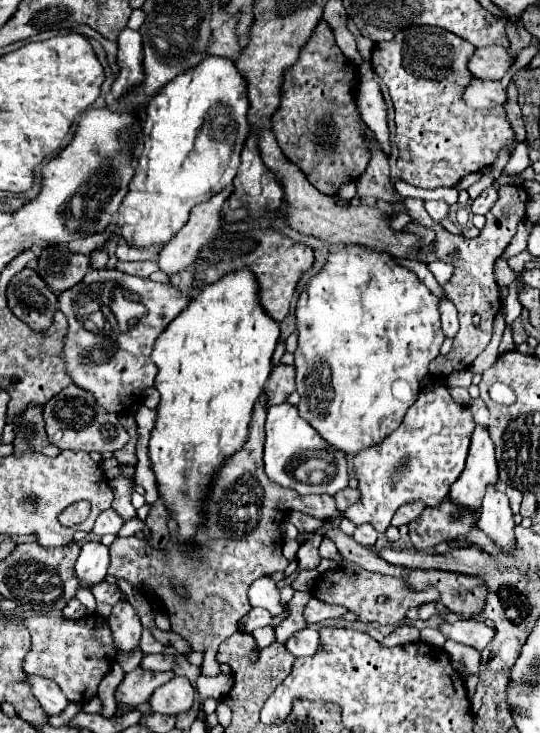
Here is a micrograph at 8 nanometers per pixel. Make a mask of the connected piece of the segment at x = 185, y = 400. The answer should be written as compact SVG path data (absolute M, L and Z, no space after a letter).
M249 269L227 273L221 281L215 281L215 285L205 285L187 309L183 309L155 341L151 361L159 369L155 389L161 393L161 403L157 407L157 423L149 441L149 457L161 495L179 523L181 543L187 543L195 535L197 523L201 521L205 489L209 489L213 475L247 439L251 411L269 379L271 355L277 341L279 323L273 321L273 317L267 317L259 301L257 279Z

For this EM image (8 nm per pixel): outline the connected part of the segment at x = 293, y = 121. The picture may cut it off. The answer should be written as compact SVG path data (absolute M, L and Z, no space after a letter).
M321 19L309 41L301 47L297 63L285 69L281 107L271 121L283 155L325 195L335 195L341 185L357 181L369 163L365 133L355 107L357 71L353 69L335 45L331 27Z

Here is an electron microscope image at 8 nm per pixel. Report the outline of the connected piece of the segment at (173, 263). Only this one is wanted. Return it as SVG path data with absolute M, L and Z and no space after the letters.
M221 191L191 211L187 225L159 253L159 269L163 273L171 275L193 265L201 245L211 241L221 229L221 205L229 195L231 191Z

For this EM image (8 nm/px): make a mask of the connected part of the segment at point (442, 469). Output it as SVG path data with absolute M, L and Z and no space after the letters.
M437 383L431 389L423 389L397 431L381 445L353 457L361 499L345 511L345 517L355 525L371 523L383 533L403 503L419 499L431 507L439 505L465 467L473 429L471 411L457 405L445 385Z

